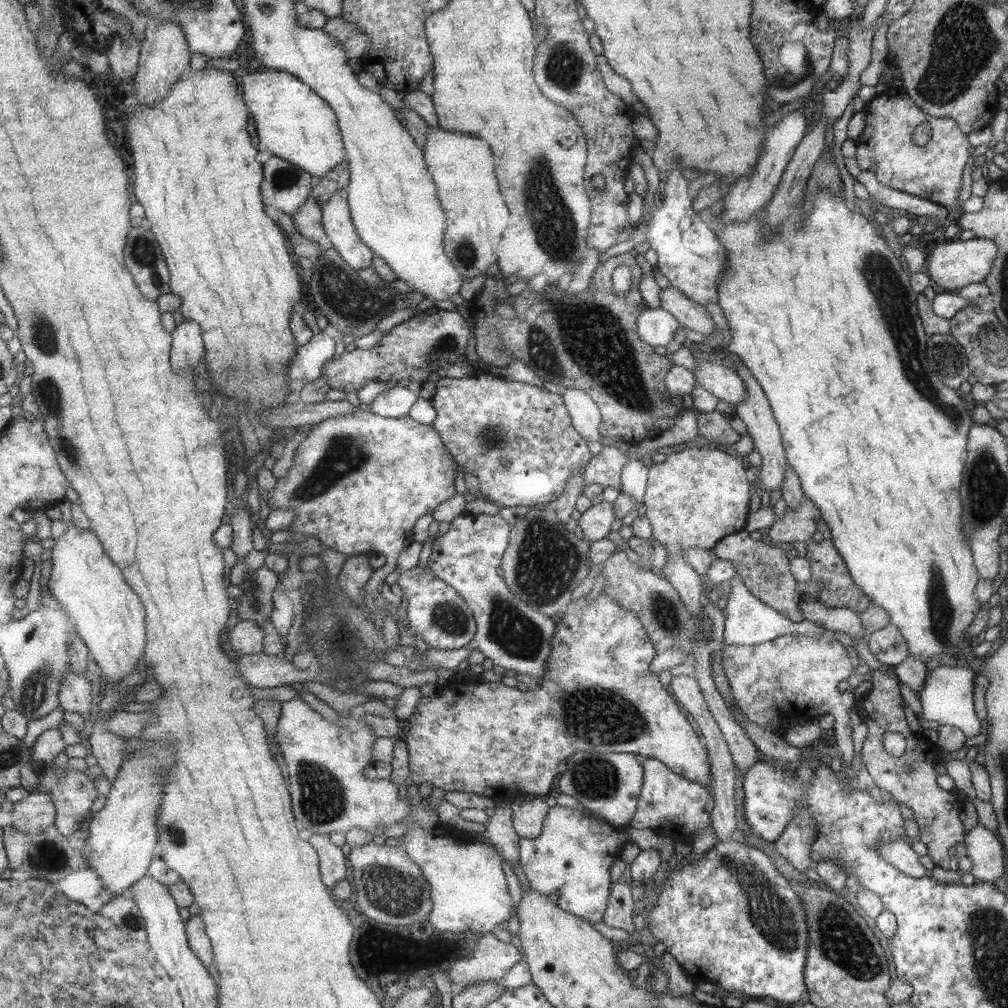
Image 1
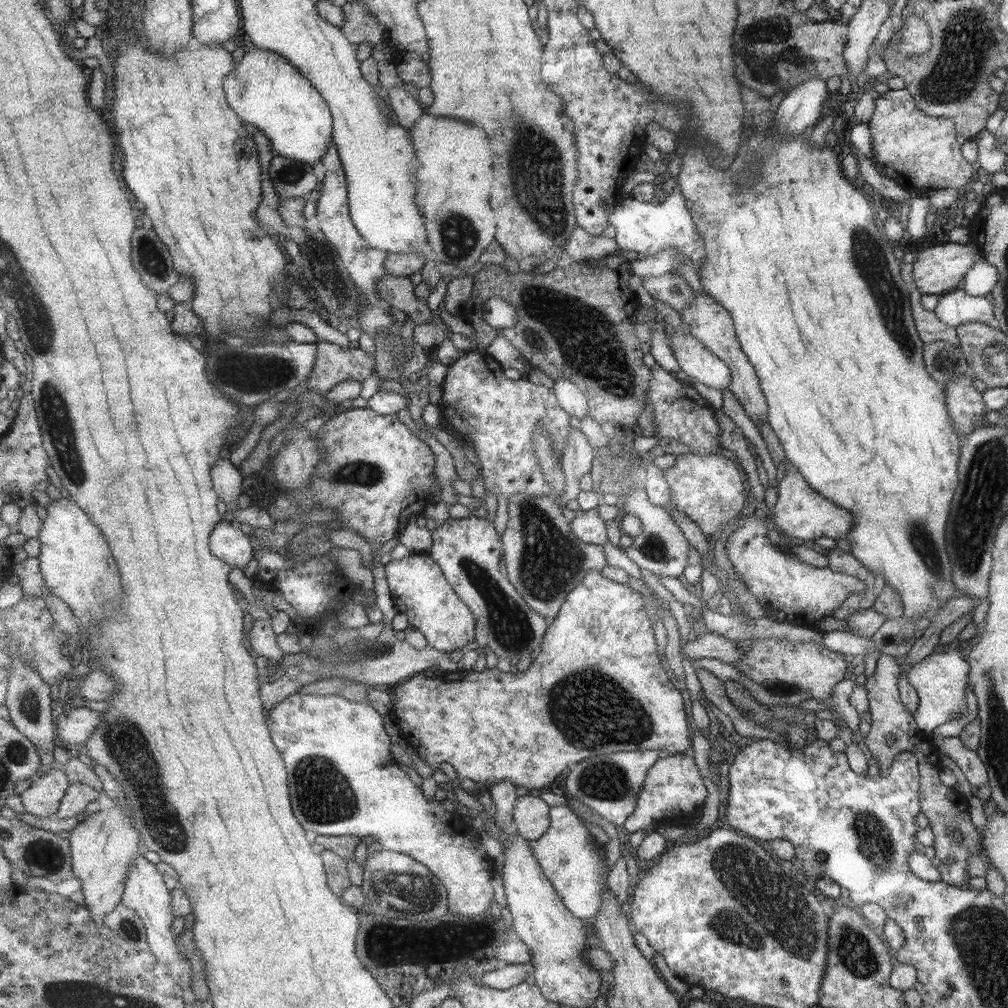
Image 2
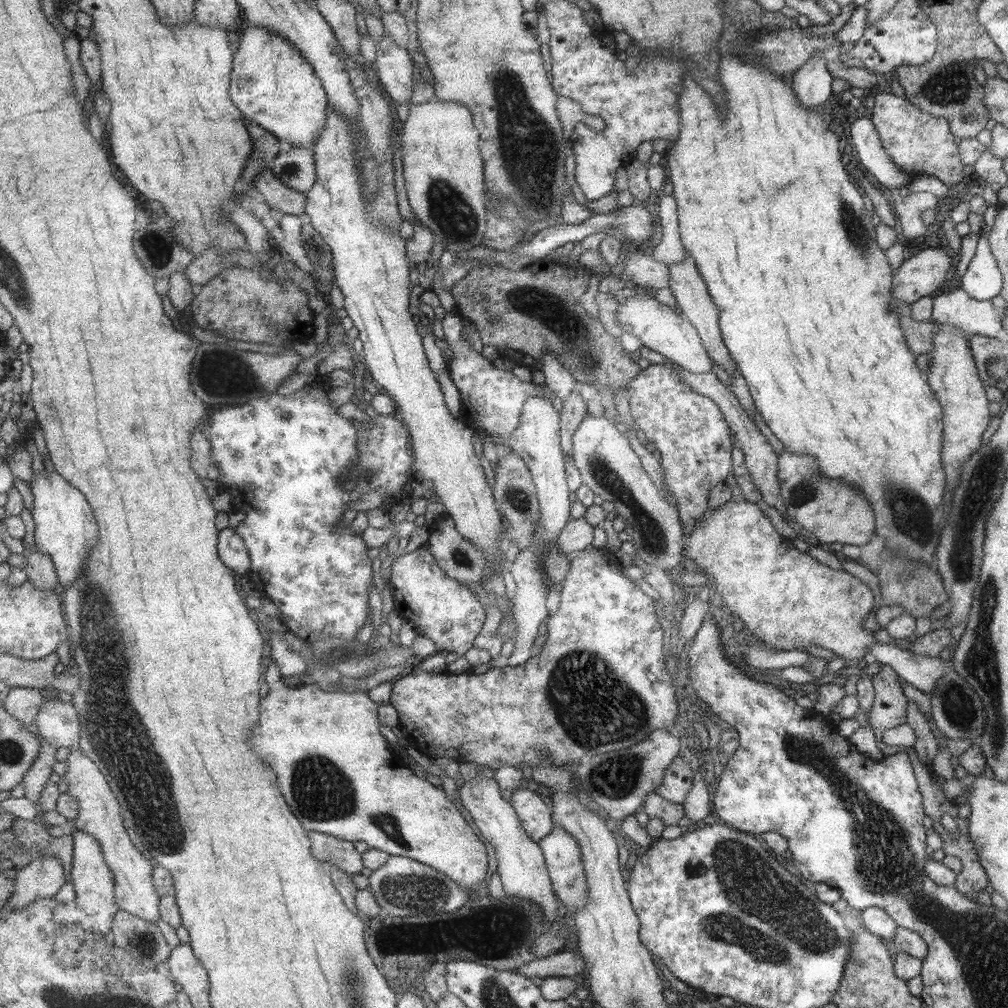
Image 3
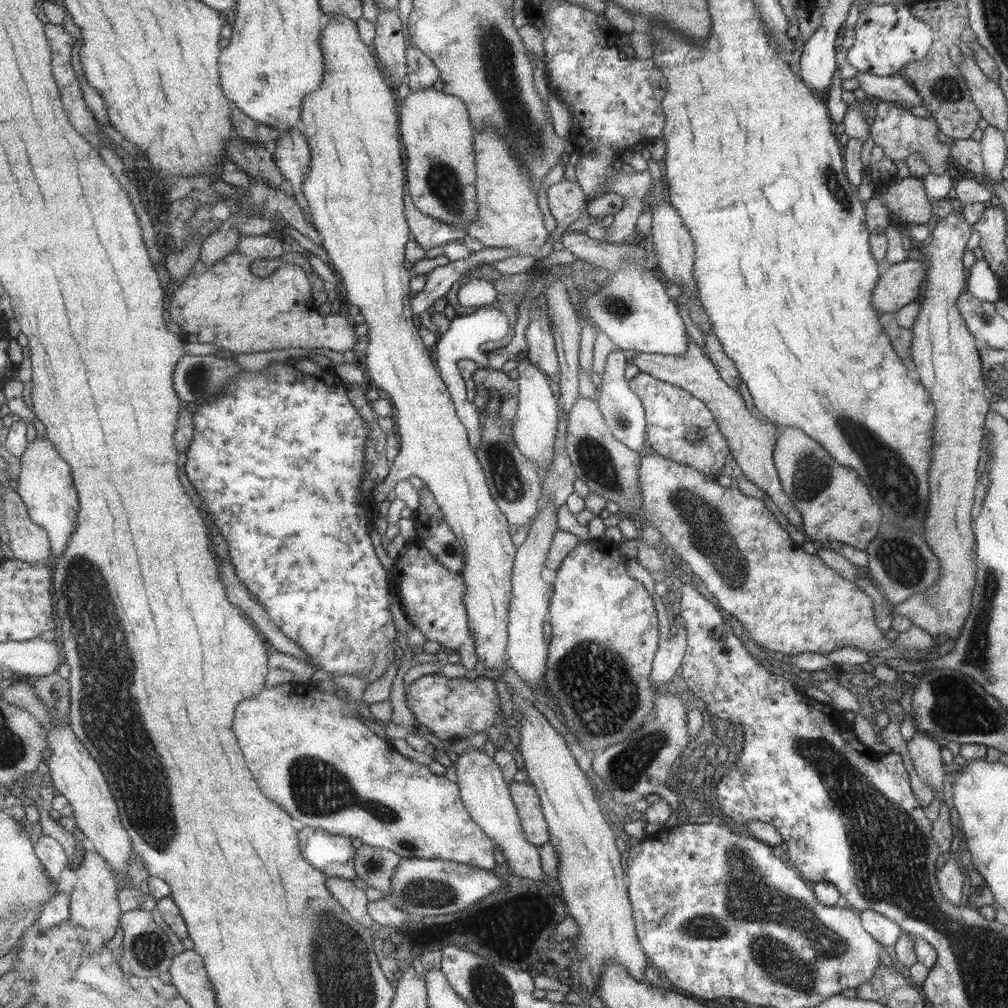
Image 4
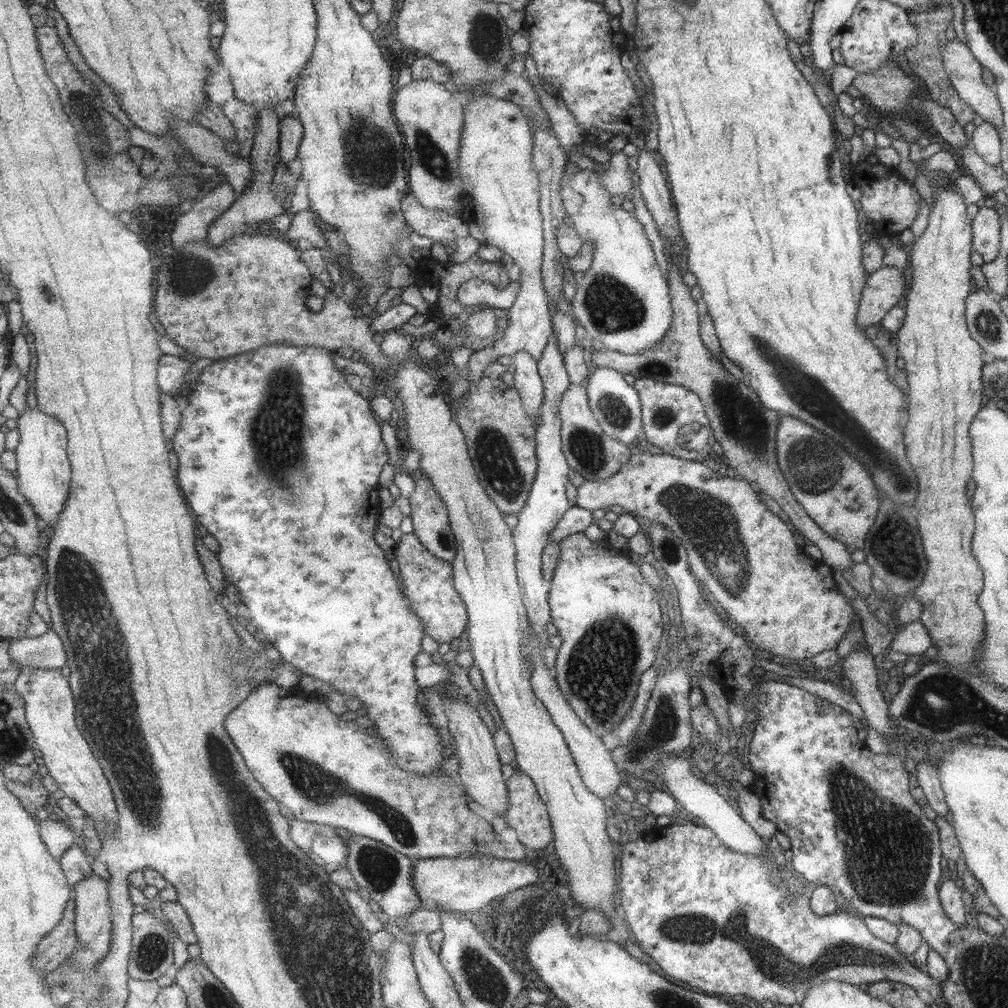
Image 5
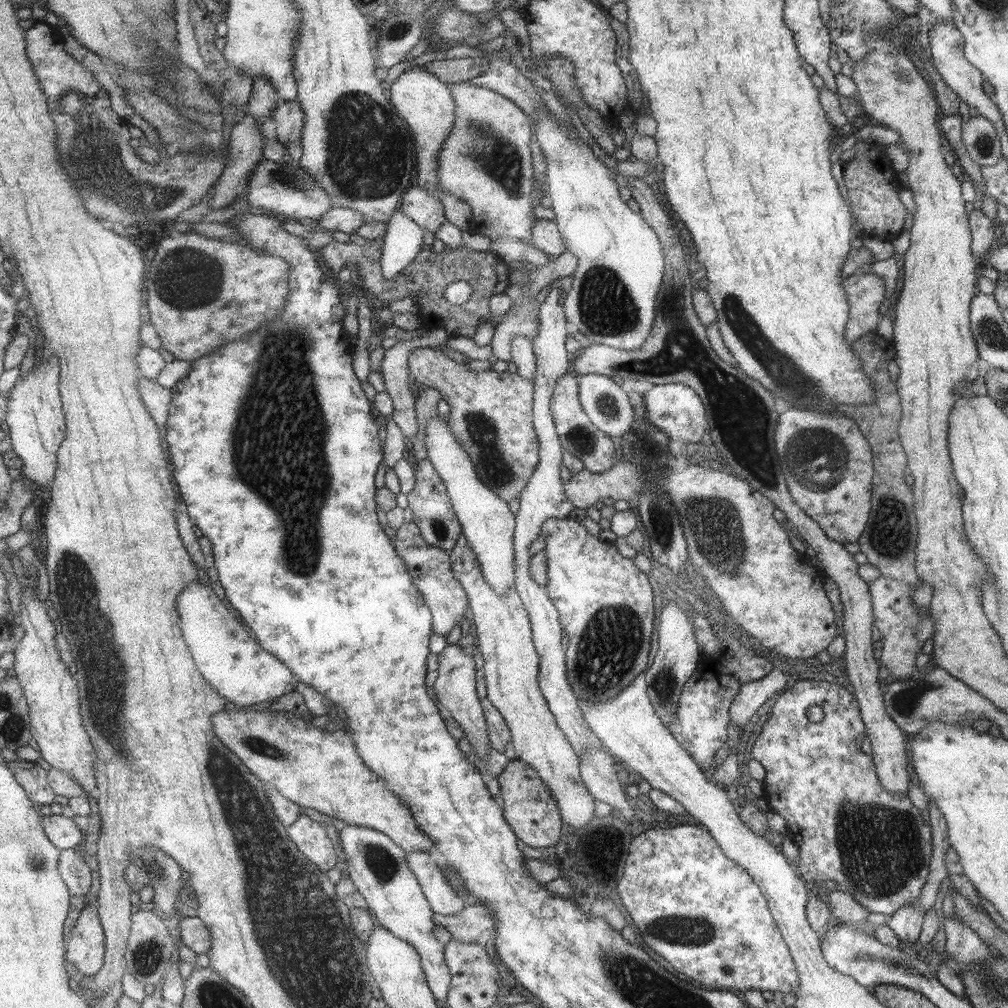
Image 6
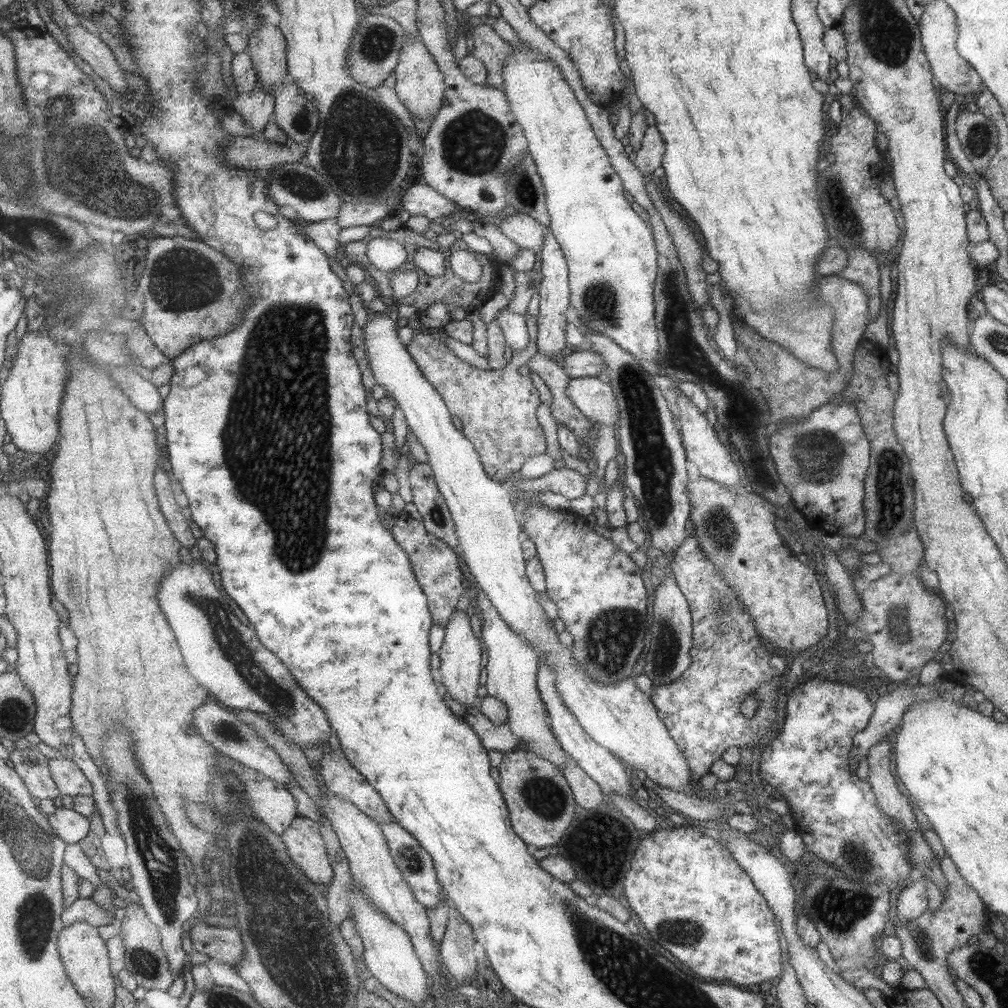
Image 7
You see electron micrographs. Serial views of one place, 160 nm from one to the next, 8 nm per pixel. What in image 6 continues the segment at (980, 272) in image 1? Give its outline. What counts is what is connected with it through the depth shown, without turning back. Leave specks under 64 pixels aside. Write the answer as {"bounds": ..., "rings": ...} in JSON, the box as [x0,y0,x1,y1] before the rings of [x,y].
{"bounds":[842,273,885,343],"rings":[[[859,273],[842,279],[848,297],[848,322],[844,328],[848,343],[875,330],[881,319],[880,306],[885,292],[884,280],[873,274]]]}

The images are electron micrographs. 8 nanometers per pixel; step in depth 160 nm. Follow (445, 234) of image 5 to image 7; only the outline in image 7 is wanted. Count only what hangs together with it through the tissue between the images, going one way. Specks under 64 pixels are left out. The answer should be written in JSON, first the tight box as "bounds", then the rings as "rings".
{"bounds":[400,183,457,222],"rings":[[[419,183],[405,189],[400,201],[403,210],[411,217],[424,216],[430,222],[435,218],[448,216],[453,209],[457,208],[454,202],[447,200],[430,186]]]}

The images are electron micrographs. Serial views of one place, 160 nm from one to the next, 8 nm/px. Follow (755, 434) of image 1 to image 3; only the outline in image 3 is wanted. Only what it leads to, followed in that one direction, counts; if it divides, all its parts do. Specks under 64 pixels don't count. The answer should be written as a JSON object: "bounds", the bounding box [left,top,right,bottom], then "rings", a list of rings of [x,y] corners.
{"bounds":[667,254,738,375],"rings":[[[686,254],[682,262],[667,264],[667,268],[670,270],[668,288],[676,300],[675,307],[689,321],[689,324],[696,328],[696,332],[700,336],[700,340],[706,348],[709,358],[715,361],[717,366],[721,366],[728,375],[734,374],[738,368],[735,366],[735,362],[731,360],[731,355],[722,341],[717,307],[711,296],[709,296],[704,280],[698,273],[693,259]]]}

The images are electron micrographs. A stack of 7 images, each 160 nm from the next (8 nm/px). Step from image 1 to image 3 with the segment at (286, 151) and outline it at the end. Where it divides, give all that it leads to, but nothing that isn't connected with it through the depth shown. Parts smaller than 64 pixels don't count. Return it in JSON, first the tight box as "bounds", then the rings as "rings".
{"bounds":[229,24,328,148],"rings":[[[245,24],[239,31],[239,49],[235,53],[229,96],[244,114],[244,117],[264,127],[267,131],[285,138],[295,148],[305,148],[315,143],[325,127],[325,109],[328,106],[324,86],[313,72],[312,65],[300,55],[300,52],[282,36],[266,28]]]}

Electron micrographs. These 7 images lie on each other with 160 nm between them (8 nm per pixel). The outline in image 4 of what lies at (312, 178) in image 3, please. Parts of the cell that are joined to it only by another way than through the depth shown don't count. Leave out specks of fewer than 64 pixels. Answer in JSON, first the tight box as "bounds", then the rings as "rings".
{"bounds":[274,128,309,200],"rings":[[[295,128],[286,132],[274,147],[275,162],[285,178],[293,184],[294,200],[301,198],[302,184],[309,167],[309,148],[306,138]]]}

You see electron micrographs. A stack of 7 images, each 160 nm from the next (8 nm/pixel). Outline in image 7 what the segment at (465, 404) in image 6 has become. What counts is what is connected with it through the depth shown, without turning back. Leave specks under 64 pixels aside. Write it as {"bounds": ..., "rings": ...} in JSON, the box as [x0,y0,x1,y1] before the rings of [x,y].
{"bounds":[405,329,545,483],"rings":[[[426,329],[415,331],[405,348],[415,361],[421,376],[424,376],[425,380],[440,393],[451,415],[459,418],[462,424],[460,431],[471,441],[480,456],[484,471],[494,481],[506,483],[506,480],[510,480],[520,471],[530,456],[545,453],[543,432],[535,419],[535,408],[540,404],[539,395],[529,377],[519,375],[517,368],[509,363],[499,370],[473,368],[457,359],[457,356],[442,342],[435,340]]]}

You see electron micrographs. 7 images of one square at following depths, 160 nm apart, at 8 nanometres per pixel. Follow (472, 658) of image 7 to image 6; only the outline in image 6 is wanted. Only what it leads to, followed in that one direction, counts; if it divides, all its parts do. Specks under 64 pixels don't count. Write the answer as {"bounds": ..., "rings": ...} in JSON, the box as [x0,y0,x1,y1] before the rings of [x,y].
{"bounds":[434,645,489,758],"rings":[[[447,645],[437,655],[438,677],[434,682],[435,697],[438,705],[457,722],[459,728],[463,731],[464,747],[470,746],[476,756],[486,758],[489,750],[488,728],[486,720],[483,720],[483,710],[479,706],[479,700],[475,696],[475,670],[473,670],[473,660],[463,654],[461,647]]]}

